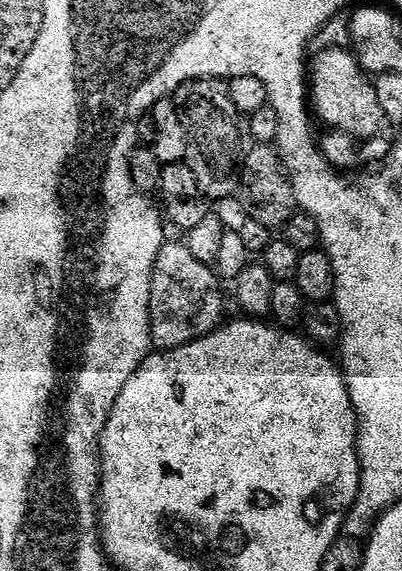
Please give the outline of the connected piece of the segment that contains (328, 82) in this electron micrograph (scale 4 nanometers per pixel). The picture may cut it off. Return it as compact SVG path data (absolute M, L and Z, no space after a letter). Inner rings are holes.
M345 47L326 48L311 61L308 91L313 113L326 124L356 136L358 140L383 133L386 119L380 108L373 83L367 78L356 57Z

